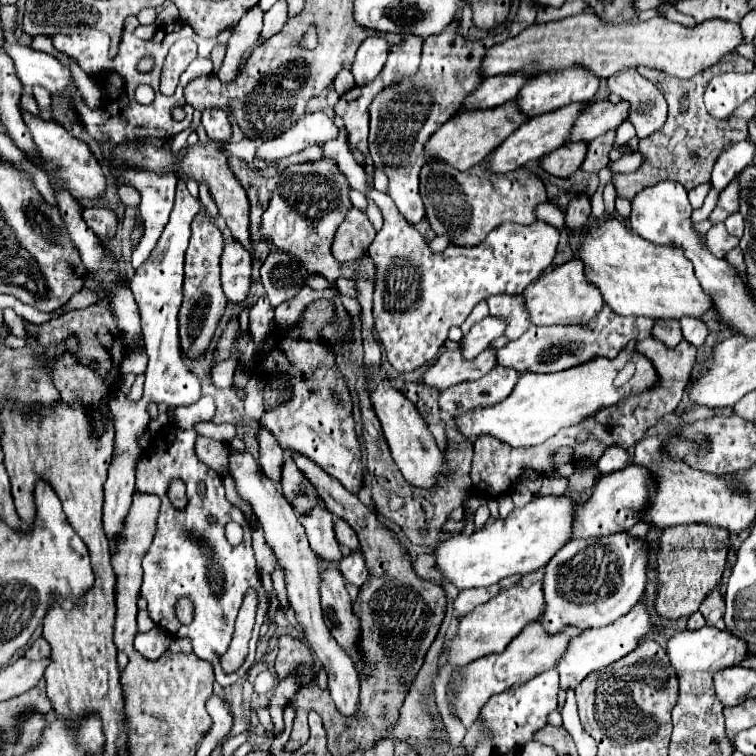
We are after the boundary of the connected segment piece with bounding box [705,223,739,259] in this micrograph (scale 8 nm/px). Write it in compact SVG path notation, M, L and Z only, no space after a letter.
M721 223L721 225L713 225L713 227L707 231L705 239L707 239L709 251L711 251L715 257L719 257L719 259L723 259L723 255L725 255L727 251L731 251L733 247L739 245L739 237L731 237L731 235L725 231L725 225L723 225L723 223Z

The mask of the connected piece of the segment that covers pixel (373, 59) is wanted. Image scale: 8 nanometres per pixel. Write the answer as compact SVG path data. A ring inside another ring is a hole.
M369 37L361 43L355 55L355 61L351 65L351 73L355 77L357 87L371 83L379 75L379 71L385 65L387 53L389 53L389 47L381 37Z

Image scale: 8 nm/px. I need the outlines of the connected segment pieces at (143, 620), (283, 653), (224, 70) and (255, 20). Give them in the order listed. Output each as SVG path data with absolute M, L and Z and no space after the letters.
M146 609L138 611L137 626L138 626L138 632L140 633L147 632L155 626L155 623L149 616L149 613Z
M283 635L279 639L279 655L277 655L277 663L275 663L275 671L279 673L279 679L287 679L301 665L315 667L311 649L307 649L307 645L301 639Z
M225 57L225 61L223 61L223 65L221 65L221 69L219 69L219 73L217 73L217 77L223 81L223 83L231 83L231 81L235 81L235 73L237 73L237 69L239 69L239 59L237 57Z
M259 7L249 9L237 23L235 35L227 49L227 55L235 55L237 51L245 51L247 47L253 47L261 33L261 25L263 25L263 11Z

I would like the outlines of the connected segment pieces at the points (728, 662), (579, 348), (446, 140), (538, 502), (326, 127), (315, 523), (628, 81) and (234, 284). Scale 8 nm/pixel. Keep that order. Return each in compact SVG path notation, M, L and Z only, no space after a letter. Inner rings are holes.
M701 627L701 629L683 629L677 631L669 641L667 641L667 657L671 661L671 667L677 673L695 673L695 671L705 671L705 673L717 673L725 667L739 665L743 657L747 655L747 643L731 635L727 629L717 629L717 627Z
M603 307L603 311L589 321L585 327L569 325L569 327L537 327L531 325L519 339L511 341L507 347L499 349L499 365L507 365L517 369L519 373L555 373L575 365L589 361L591 357L615 357L629 341L641 341L649 337L655 321L645 317L619 317L611 307Z
M509 101L495 109L459 111L439 131L433 133L433 137L427 143L425 157L437 157L441 161L455 165L455 169L459 169L459 171L467 171L469 167L481 163L485 157L489 157L505 141L505 137L509 137L525 121L529 121L529 115L525 115L515 101Z
M541 495L529 505L513 509L507 519L487 523L483 529L471 535L455 533L451 539L439 545L437 569L445 581L451 581L457 589L491 587L509 575L527 575L545 567L551 557L571 541L573 515L579 503L567 495Z
M309 113L301 117L287 133L283 133L283 137L277 137L275 141L265 141L257 149L255 157L269 165L275 165L279 159L299 153L309 145L323 145L325 141L335 137L335 133L337 127L325 113Z
M317 505L315 509L311 509L311 513L301 517L301 525L307 531L311 549L315 549L315 553L319 557L329 559L331 563L339 565L343 559L343 553L341 553L339 541L335 539L333 515L327 509L323 509L321 505Z
M625 69L613 75L609 79L609 89L631 103L629 121L635 125L639 139L655 133L665 123L667 101L663 93L635 69Z
M225 243L221 255L221 283L229 301L245 303L251 285L251 253L239 243Z

